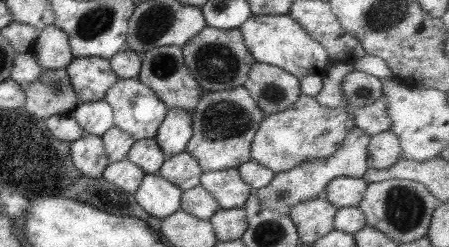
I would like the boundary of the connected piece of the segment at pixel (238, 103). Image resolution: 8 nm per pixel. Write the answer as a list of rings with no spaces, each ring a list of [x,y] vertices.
[[[244,87],[206,91],[191,112],[193,133],[184,151],[194,158],[202,172],[236,169],[249,161],[251,142],[263,117]]]

